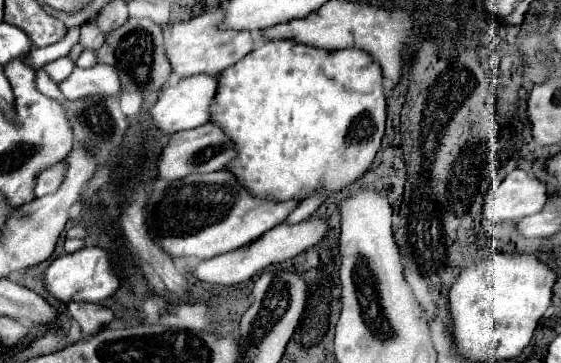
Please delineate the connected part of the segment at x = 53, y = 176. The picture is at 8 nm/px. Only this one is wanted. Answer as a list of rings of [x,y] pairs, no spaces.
[[[61,160],[49,166],[47,170],[41,170],[41,174],[35,178],[35,196],[53,194],[55,190],[59,190],[59,182],[63,182],[65,168],[67,168],[67,162]]]

